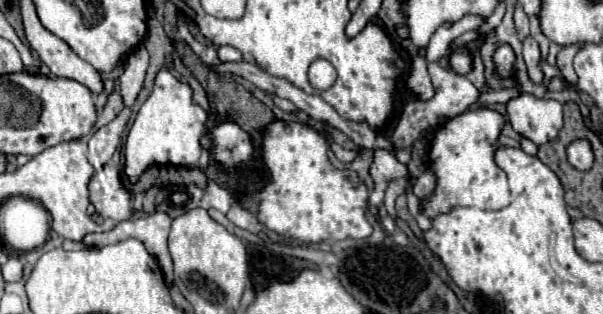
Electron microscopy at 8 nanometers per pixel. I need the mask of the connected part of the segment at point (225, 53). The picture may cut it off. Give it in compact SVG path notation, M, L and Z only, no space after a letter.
M219 47L217 50L218 57L225 62L239 62L242 61L242 53L232 49L232 47Z

